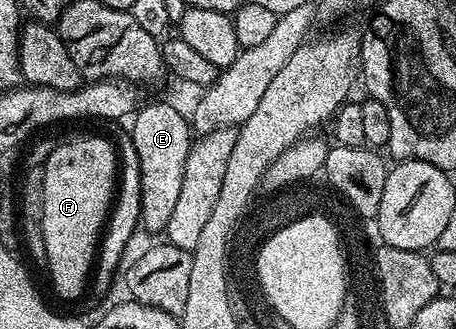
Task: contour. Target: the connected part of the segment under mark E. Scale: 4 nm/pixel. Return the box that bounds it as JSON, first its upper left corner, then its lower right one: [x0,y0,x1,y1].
[131,102,191,231]

